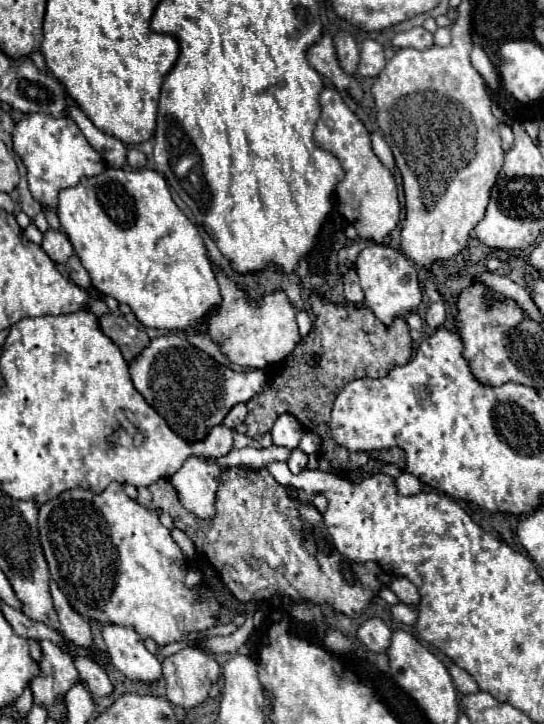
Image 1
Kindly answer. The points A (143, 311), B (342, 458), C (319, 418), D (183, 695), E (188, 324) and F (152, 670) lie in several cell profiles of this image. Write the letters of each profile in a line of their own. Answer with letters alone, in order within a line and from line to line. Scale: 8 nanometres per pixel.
A E
B C
D
F

